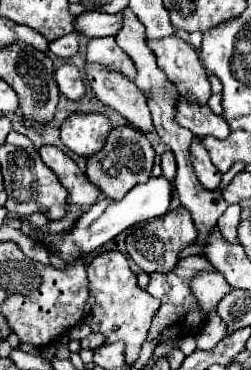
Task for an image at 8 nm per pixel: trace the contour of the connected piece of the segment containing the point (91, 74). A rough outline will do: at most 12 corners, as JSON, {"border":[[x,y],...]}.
{"border":[[86,63],[94,95],[140,131],[152,131],[144,93],[118,71]]}

